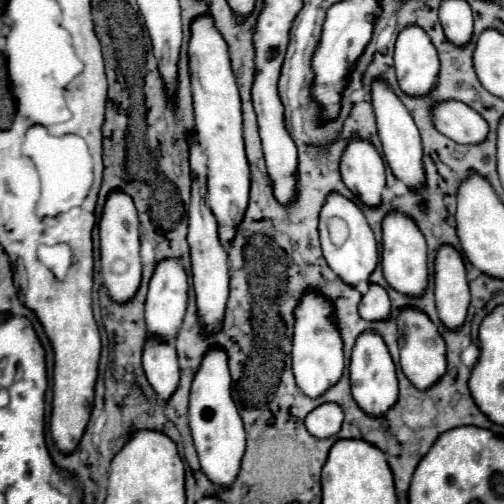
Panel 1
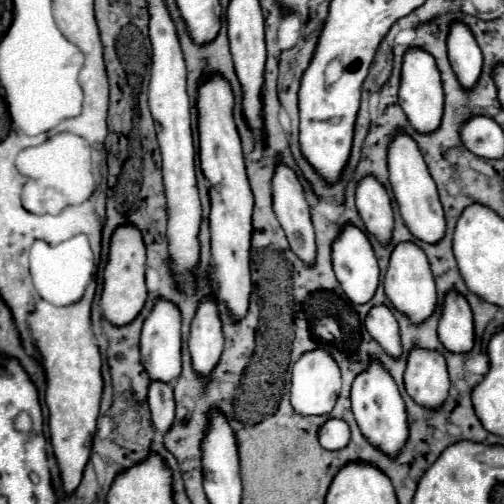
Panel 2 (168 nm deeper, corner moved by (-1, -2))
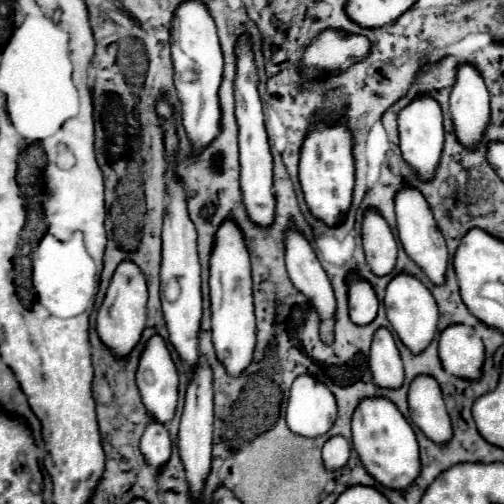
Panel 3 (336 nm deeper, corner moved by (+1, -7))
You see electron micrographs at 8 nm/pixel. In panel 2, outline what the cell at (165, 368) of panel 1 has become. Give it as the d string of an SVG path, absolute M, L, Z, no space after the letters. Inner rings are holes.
M150 382L148 404L152 412L152 422L160 432L166 432L174 422L174 388L166 386L166 382Z

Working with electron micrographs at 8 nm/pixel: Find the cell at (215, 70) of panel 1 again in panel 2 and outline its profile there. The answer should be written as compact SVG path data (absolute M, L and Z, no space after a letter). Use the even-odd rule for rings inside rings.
M206 74L198 86L198 132L200 132L200 162L206 180L210 182L210 232L212 232L212 266L214 284L220 300L226 302L230 314L238 320L248 310L250 282L250 236L254 196L246 176L242 144L234 122L234 94L226 78Z

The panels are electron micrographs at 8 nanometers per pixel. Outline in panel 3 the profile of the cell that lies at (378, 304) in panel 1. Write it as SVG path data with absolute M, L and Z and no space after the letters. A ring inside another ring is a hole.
M380 327L376 331L368 363L370 363L370 371L372 371L372 381L378 387L400 389L400 385L404 383L402 361L400 361L400 353L398 353L396 343L388 329Z

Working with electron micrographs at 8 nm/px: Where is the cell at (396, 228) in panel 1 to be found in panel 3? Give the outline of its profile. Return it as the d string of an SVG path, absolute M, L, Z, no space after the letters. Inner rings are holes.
M398 275L386 287L384 307L386 307L388 321L394 327L396 335L400 337L400 341L414 355L424 351L424 347L428 347L428 343L436 335L436 323L438 323L438 307L436 307L436 301L432 299L432 293L416 277L412 277L412 275Z

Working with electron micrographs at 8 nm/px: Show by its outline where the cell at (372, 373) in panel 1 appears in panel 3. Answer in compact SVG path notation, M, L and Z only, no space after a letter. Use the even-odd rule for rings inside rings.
M384 397L360 401L352 417L352 443L360 455L364 469L384 487L394 491L406 491L416 475L420 475L418 441L410 423L402 417L396 405Z

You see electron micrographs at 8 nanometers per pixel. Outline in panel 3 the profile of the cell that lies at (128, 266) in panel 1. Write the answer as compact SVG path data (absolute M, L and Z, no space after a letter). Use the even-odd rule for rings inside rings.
M122 261L112 277L104 303L100 305L96 315L98 337L112 351L112 355L128 355L128 351L132 351L132 347L138 345L142 331L146 327L146 301L148 301L148 291L142 271L138 269L136 263Z

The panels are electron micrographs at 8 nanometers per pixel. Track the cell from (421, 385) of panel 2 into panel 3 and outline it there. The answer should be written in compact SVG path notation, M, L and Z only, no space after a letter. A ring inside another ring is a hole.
M416 377L408 393L410 417L414 425L434 443L448 443L452 439L452 425L446 413L442 391L434 377Z

